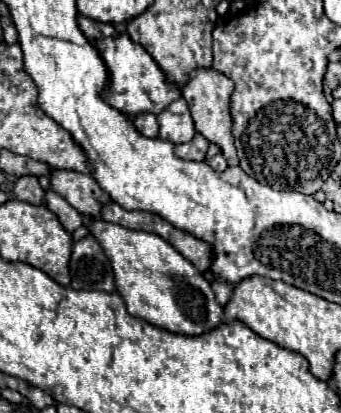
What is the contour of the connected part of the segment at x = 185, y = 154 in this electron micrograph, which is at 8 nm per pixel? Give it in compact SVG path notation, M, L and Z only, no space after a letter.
M195 134L195 138L187 144L177 144L175 146L175 154L183 160L195 160L195 162L203 162L205 154L209 148L209 140L203 138L201 134Z

